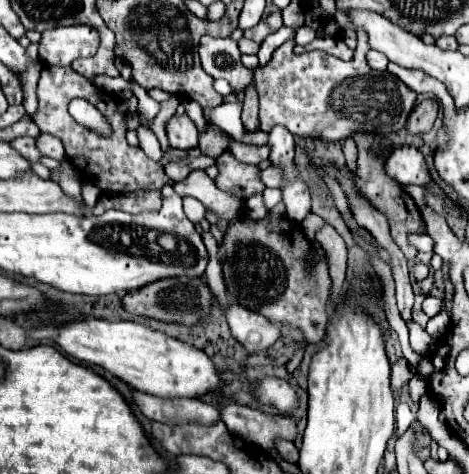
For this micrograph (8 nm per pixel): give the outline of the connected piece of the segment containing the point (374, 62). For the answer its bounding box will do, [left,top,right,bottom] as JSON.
[366,51,388,71]

